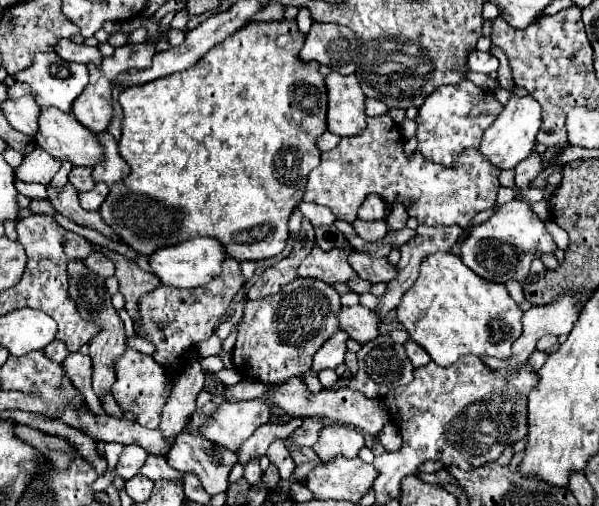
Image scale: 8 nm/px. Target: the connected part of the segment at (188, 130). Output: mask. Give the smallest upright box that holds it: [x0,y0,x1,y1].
[101,19,327,261]

